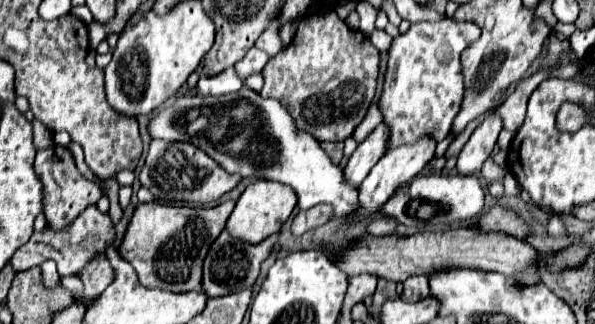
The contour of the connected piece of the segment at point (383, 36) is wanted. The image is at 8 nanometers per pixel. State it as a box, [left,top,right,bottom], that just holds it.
[369,29,393,51]

